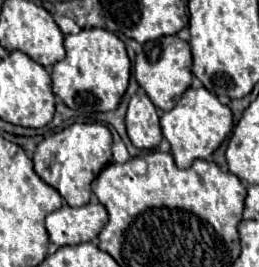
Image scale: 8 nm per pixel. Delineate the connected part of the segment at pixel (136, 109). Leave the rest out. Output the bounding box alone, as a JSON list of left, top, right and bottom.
[125,89,161,149]

